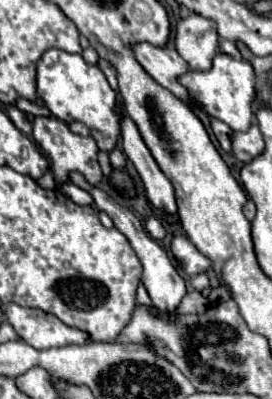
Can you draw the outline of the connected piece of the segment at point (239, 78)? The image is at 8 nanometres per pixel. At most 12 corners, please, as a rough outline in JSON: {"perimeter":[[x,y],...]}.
{"perimeter":[[227,54],[179,82],[211,118],[245,132],[255,72]]}

